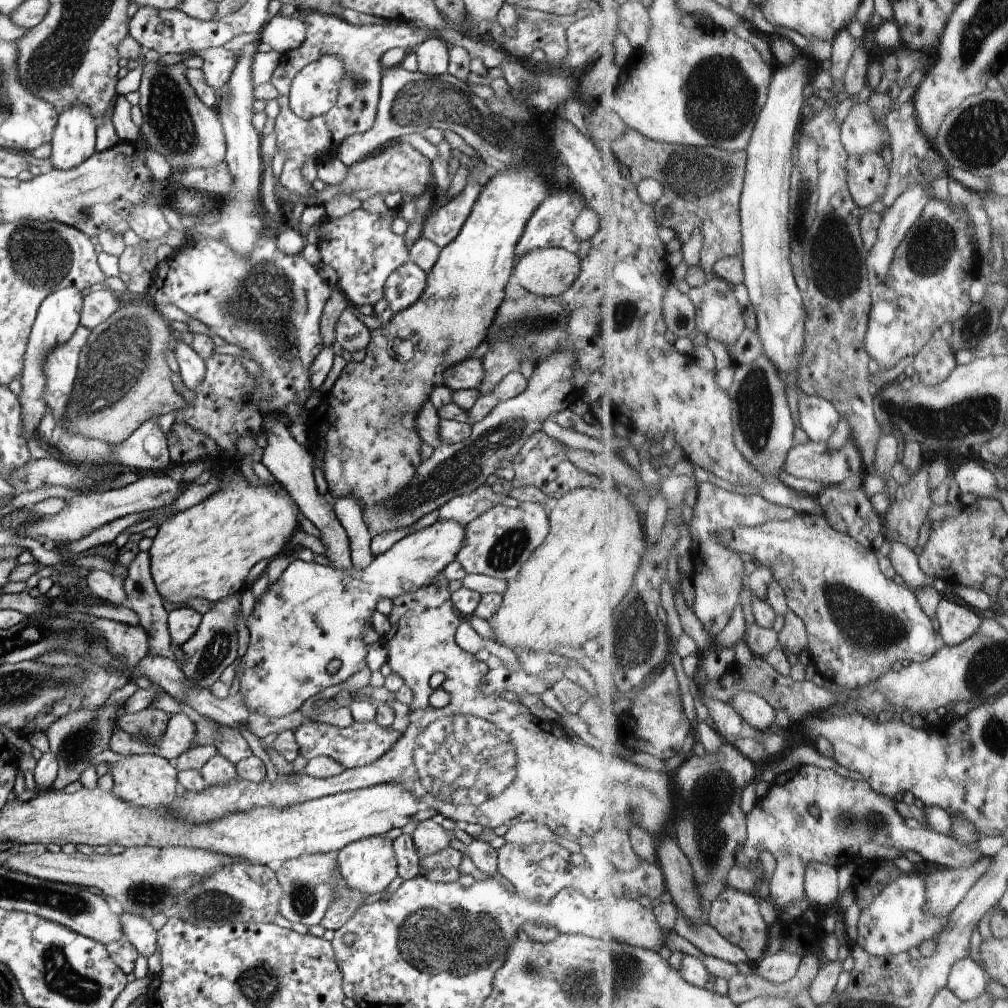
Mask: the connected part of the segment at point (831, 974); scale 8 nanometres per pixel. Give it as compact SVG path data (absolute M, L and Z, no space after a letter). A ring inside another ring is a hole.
M836 959L820 966L817 977L811 986L812 998L818 1005L826 1004L836 992L838 982L846 972L846 962Z

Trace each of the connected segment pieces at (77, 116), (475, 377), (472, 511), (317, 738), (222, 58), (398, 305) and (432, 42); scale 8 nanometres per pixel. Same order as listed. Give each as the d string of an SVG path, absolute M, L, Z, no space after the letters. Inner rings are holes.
M82 106L59 114L50 140L49 160L54 169L70 170L88 160L94 153L96 126L93 116Z
M472 356L447 369L444 384L453 391L478 389L482 384L484 373L483 359Z
M484 485L474 492L454 497L439 508L440 520L455 520L462 526L482 516L487 510L500 505L504 494L495 493L491 486Z
M375 720L370 722L358 722L346 728L326 723L310 722L300 725L294 732L299 755L312 760L319 756L329 756L347 769L355 769L364 765L373 764L381 756L394 748L403 733L396 731L393 727L380 726Z
M212 47L197 52L197 55L203 60L201 71L204 73L205 81L215 90L219 98L223 86L227 84L236 66L236 52L224 47Z
M412 259L396 267L385 280L384 298L390 302L392 312L400 312L414 304L424 292L427 272L424 272Z
M427 38L414 50L419 70L432 76L446 73L449 67L450 47L442 38Z

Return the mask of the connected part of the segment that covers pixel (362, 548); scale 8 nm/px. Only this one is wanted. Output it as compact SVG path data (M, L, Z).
M338 497L335 499L333 511L347 532L353 566L364 570L375 557L370 551L372 534L363 519L360 504L354 497Z

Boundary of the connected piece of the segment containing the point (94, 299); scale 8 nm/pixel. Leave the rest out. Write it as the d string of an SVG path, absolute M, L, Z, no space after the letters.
M112 289L108 290L96 290L90 292L87 296L83 298L83 307L81 310L80 323L82 323L86 328L92 330L96 325L104 322L109 316L112 316L113 312L118 310L123 302L116 295L112 294Z

